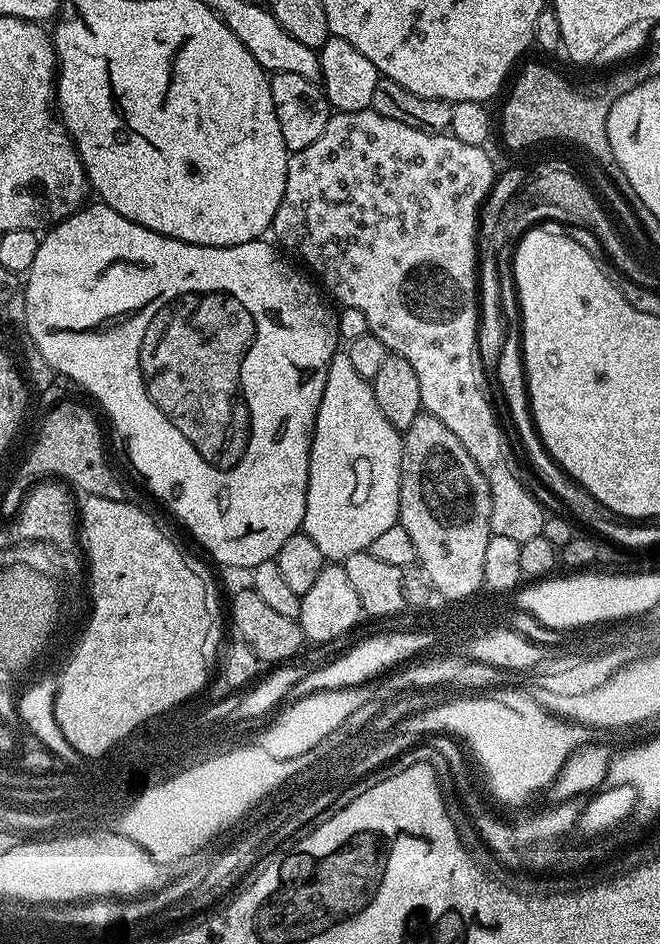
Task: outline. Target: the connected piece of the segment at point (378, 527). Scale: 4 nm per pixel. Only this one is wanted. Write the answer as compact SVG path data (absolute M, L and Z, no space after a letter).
M337 350L326 374L326 390L322 390L322 402L312 431L308 497L302 525L302 531L318 550L326 553L329 561L343 562L350 554L369 551L372 543L399 521L403 445L401 429L395 428L386 414L378 410L378 398L374 398L371 383L354 370L347 351Z

